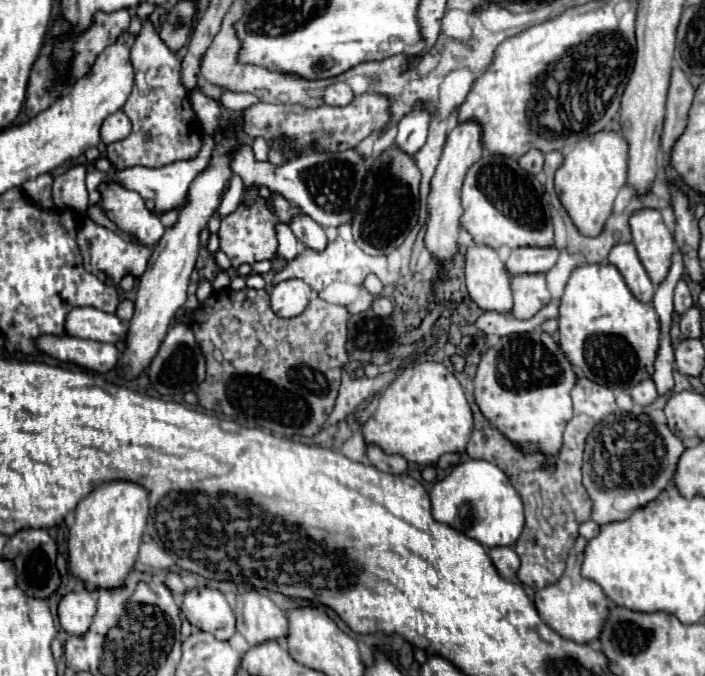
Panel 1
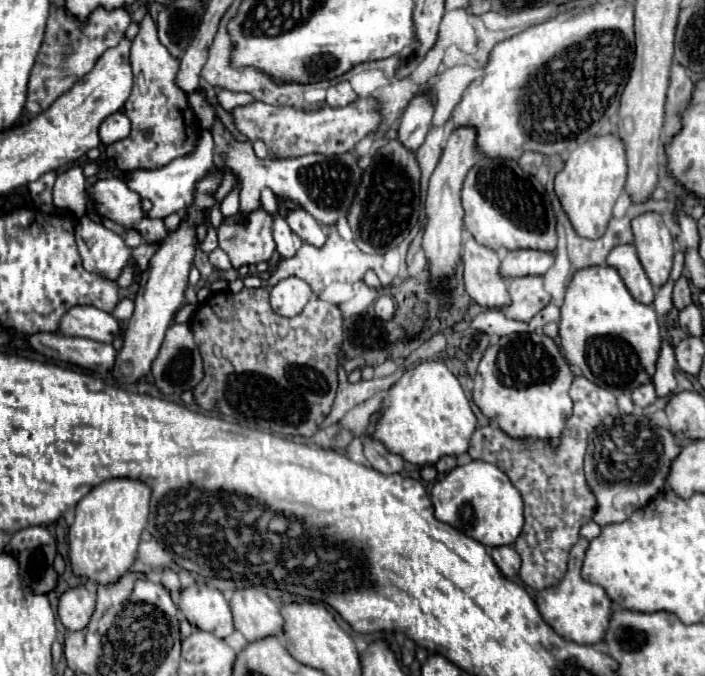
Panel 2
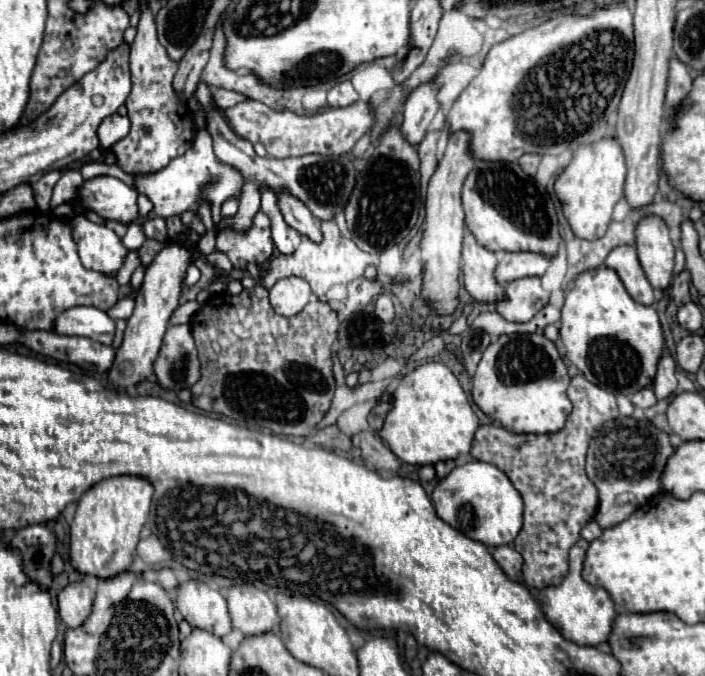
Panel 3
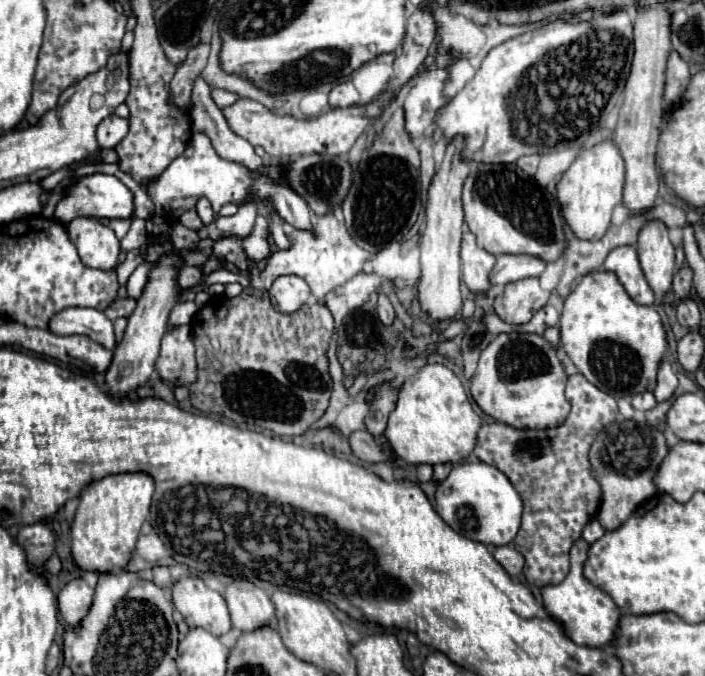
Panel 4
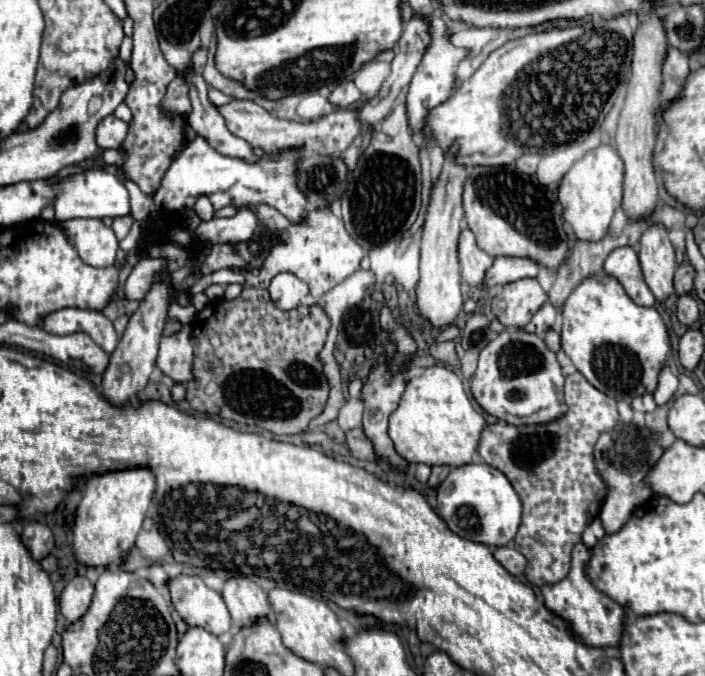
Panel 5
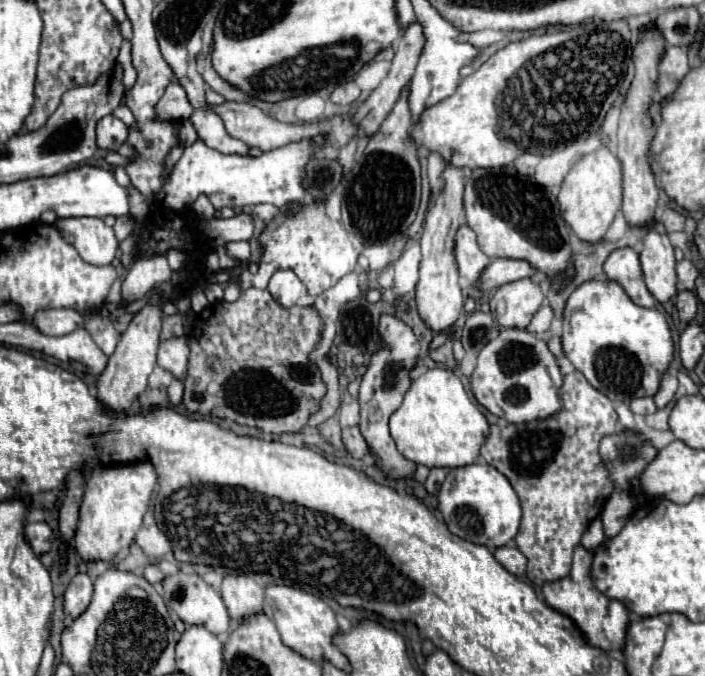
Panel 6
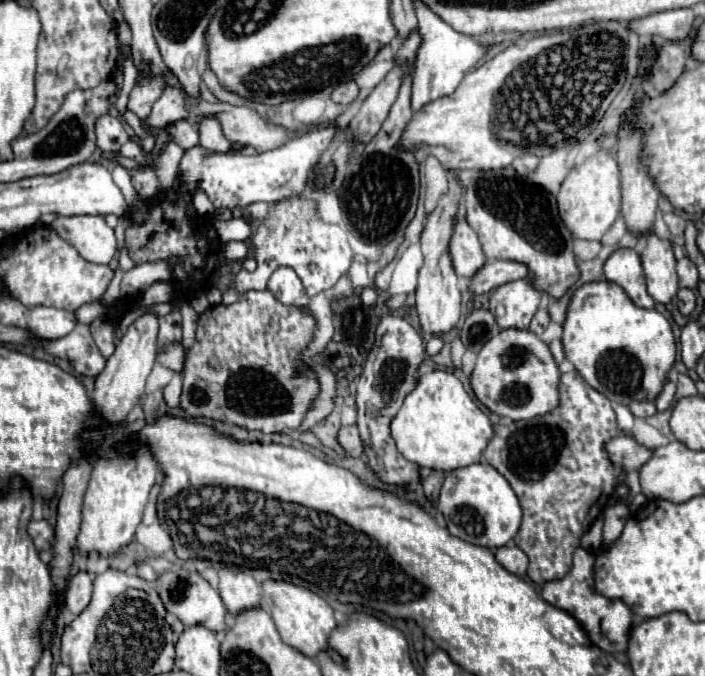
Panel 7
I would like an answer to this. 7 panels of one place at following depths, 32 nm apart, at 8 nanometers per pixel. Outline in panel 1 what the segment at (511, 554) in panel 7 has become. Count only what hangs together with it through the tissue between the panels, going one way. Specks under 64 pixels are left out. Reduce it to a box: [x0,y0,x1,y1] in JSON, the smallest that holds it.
[488,546,520,580]

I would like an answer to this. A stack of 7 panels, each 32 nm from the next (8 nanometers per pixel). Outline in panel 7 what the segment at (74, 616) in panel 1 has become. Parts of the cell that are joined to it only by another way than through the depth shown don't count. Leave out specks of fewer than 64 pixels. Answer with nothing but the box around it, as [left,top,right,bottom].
[64,572,92,616]

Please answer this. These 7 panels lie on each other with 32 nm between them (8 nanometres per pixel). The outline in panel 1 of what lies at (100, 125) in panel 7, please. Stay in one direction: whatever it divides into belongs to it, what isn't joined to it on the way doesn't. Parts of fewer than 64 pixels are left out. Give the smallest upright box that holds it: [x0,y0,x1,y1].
[100,110,132,144]

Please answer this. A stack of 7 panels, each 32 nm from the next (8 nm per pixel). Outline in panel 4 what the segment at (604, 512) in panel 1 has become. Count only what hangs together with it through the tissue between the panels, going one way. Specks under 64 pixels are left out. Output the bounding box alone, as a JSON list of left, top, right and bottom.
[590,420,668,530]

